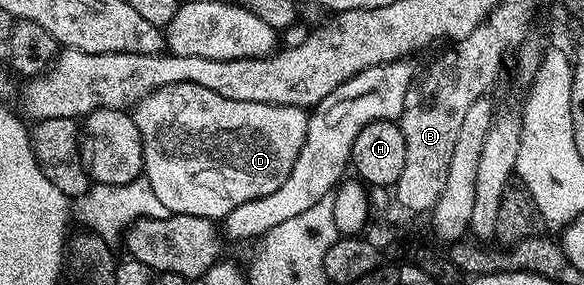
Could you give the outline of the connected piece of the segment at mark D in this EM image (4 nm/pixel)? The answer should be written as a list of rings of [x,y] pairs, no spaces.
[[[182,82],[162,86],[133,106],[143,144],[145,180],[170,213],[223,220],[239,204],[277,192],[285,183],[305,143],[308,115],[302,106],[229,100],[209,88],[201,88],[201,84]]]

